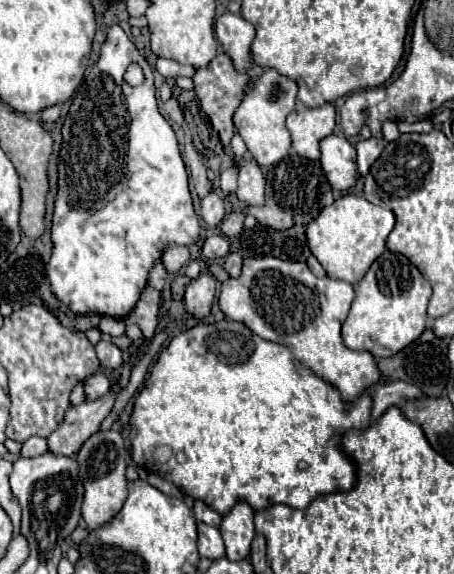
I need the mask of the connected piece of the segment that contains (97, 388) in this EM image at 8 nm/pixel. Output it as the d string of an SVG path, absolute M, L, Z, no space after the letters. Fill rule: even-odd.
M94 373L92 377L88 377L88 379L84 381L84 391L86 391L86 399L88 399L88 401L106 395L108 389L110 389L110 381L108 381L108 377L102 375L102 373Z

